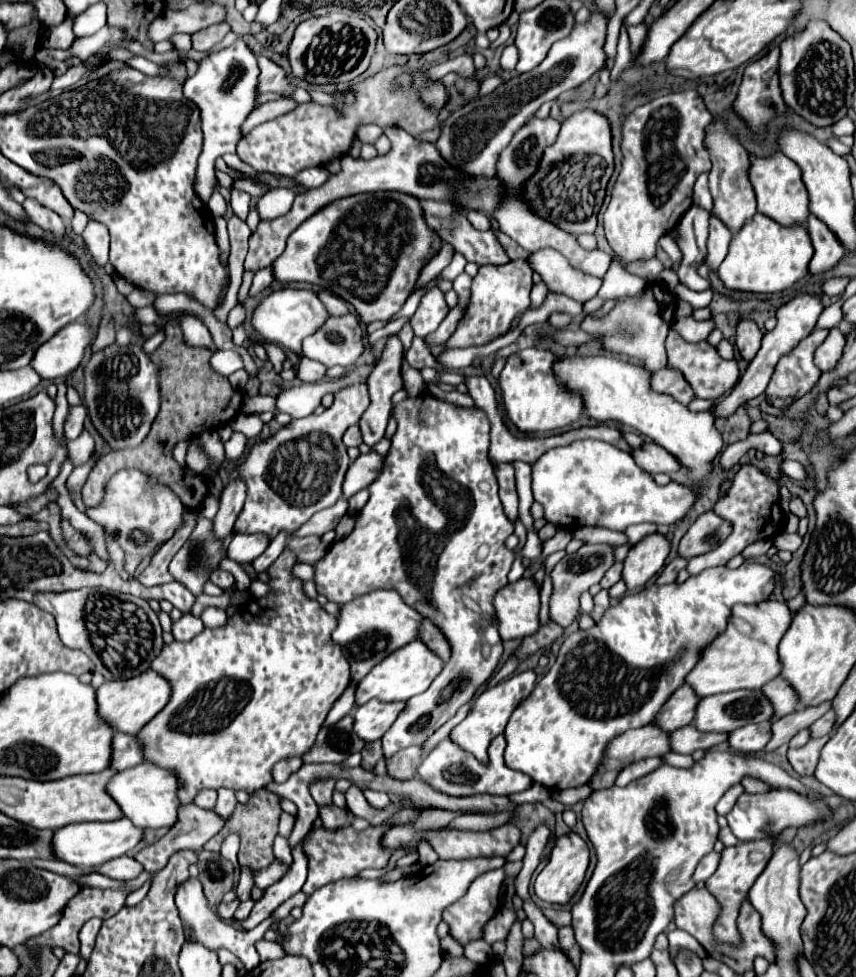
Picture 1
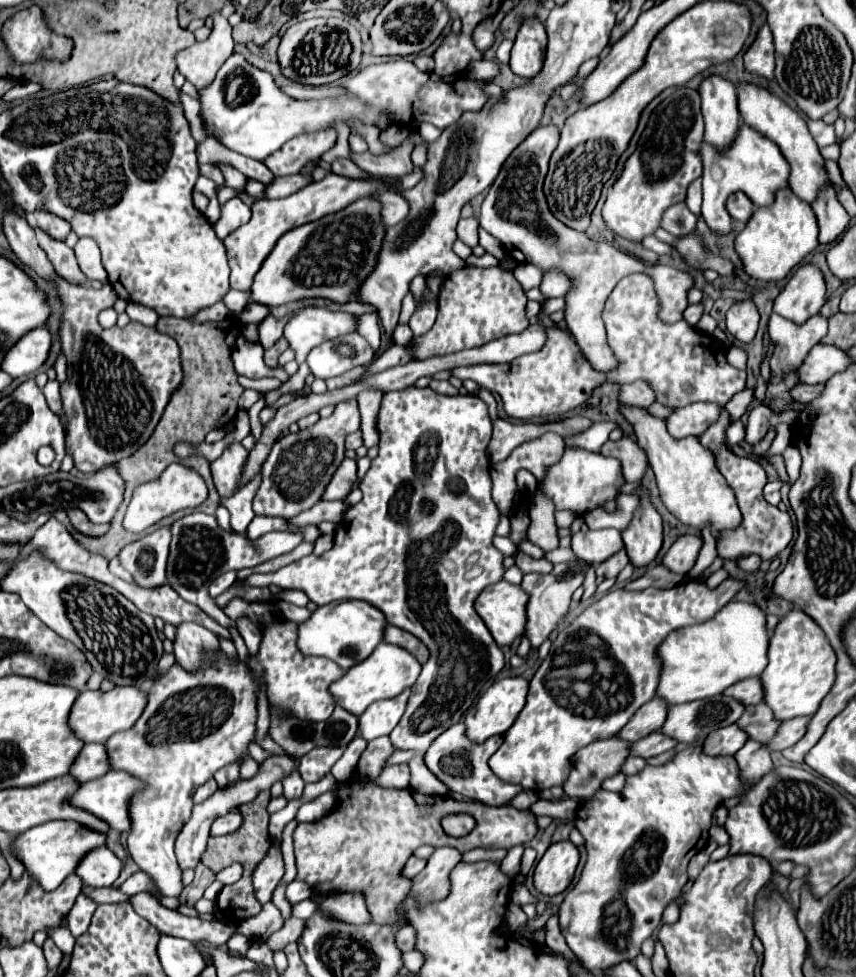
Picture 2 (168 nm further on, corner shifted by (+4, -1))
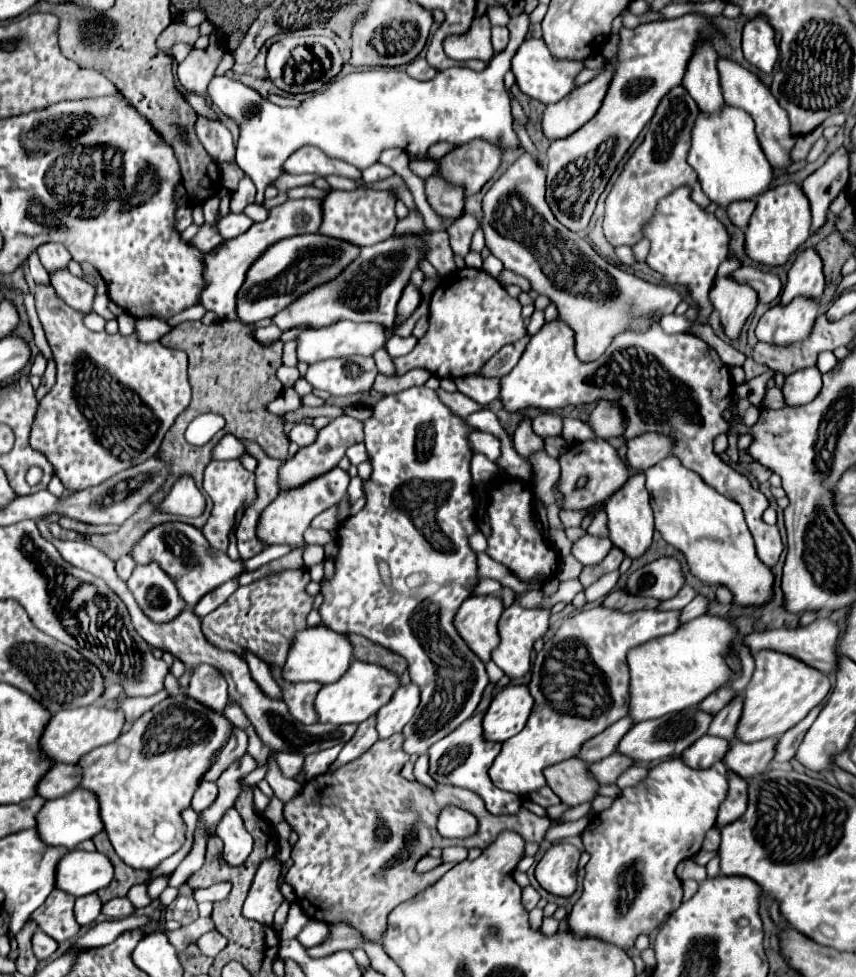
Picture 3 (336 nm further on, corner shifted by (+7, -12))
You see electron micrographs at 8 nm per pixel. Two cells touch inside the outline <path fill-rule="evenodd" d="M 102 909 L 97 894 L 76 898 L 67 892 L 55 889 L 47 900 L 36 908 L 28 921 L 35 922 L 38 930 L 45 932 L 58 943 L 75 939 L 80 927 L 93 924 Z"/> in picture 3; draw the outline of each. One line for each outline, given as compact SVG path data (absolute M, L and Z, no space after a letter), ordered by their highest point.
M55 889L47 900L29 915L28 921L35 922L38 930L45 932L58 943L75 939L81 931L74 915L75 901L76 897Z
M90 894L76 898L74 905L74 915L79 927L87 928L93 924L102 909L102 902L97 894Z

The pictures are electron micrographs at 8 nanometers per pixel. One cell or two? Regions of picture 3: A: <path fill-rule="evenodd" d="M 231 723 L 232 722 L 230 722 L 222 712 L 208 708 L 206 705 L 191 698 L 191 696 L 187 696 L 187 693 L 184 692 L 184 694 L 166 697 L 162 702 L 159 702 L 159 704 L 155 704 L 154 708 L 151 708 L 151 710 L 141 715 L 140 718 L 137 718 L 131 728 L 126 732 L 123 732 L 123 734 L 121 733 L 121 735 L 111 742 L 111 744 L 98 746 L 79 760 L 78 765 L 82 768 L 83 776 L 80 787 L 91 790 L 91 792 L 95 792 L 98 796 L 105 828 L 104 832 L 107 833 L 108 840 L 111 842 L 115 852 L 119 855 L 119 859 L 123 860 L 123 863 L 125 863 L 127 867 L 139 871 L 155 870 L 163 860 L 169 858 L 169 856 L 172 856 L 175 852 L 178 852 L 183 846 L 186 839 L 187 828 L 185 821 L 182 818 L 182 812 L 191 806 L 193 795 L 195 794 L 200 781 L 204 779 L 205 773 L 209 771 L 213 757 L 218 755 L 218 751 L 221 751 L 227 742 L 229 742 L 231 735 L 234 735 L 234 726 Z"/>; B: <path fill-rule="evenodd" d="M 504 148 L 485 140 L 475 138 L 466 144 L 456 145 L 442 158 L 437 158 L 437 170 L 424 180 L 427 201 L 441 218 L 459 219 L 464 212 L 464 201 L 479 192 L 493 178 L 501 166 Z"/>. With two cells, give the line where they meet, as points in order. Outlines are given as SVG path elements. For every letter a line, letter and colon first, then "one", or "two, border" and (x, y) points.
A: one
B: two, border (434, 175), (438, 175), (453, 186), (461, 186), (465, 199)

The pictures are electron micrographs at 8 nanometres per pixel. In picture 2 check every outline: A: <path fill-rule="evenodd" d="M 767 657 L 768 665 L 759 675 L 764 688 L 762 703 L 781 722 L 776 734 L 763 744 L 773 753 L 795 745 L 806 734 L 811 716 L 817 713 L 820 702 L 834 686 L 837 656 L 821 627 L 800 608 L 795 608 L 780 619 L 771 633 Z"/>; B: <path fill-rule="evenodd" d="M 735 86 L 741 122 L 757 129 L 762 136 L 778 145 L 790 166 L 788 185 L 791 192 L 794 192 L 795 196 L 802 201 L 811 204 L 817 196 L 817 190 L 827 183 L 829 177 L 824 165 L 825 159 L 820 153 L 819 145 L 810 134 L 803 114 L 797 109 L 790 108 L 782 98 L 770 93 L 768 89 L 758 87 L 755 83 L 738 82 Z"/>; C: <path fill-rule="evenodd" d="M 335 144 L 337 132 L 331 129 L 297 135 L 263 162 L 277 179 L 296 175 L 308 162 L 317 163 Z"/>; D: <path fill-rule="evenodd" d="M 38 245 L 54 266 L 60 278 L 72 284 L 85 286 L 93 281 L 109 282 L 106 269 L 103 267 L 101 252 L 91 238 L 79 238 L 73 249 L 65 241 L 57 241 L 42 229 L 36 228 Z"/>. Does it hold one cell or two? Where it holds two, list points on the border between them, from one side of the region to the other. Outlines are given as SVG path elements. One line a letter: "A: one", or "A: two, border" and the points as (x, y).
A: two, border (810, 717), (800, 715), (781, 722)
B: one
C: one
D: two, border (73, 249), (79, 269), (88, 282)

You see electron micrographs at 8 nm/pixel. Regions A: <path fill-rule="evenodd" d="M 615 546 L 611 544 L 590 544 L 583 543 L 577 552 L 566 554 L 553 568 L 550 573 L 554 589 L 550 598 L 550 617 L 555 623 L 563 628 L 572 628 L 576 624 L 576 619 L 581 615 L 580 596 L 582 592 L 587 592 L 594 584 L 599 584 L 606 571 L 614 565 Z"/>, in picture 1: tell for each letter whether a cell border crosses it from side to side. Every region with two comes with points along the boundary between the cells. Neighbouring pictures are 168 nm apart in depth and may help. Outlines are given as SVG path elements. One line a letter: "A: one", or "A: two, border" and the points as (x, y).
A: one

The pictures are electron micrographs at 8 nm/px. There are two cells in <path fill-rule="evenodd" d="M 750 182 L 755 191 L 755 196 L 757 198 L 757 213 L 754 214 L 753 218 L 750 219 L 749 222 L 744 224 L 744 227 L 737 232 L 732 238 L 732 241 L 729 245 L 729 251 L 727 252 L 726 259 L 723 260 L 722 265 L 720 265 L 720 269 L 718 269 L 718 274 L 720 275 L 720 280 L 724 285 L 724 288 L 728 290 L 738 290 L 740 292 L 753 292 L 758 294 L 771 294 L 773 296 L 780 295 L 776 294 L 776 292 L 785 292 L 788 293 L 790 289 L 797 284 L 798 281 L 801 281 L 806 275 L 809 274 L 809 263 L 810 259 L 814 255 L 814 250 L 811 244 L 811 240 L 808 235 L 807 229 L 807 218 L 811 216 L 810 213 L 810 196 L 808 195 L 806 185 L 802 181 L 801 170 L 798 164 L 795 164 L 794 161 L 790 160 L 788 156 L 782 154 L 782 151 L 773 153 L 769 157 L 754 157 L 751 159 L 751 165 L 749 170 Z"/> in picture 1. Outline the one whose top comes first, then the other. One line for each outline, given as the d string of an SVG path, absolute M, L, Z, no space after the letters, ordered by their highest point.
M782 151L769 157L754 157L751 159L749 176L757 198L757 213L764 214L785 228L807 226L807 218L811 216L810 196L798 164L782 154Z
M756 213L732 238L718 274L724 288L740 292L780 295L809 274L810 259L814 250L807 229L800 226L785 228L764 214Z

